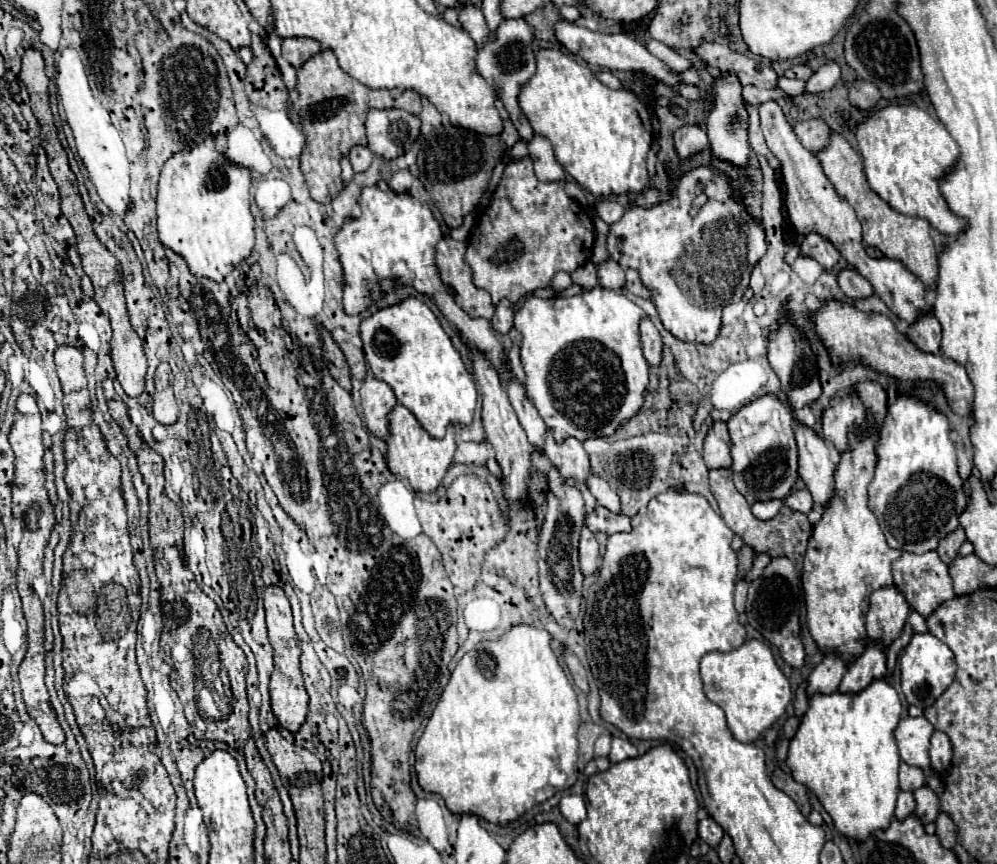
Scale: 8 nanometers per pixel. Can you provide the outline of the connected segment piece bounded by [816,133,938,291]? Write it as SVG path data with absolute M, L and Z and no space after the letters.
M838 133L830 135L830 143L826 149L816 153L816 157L822 163L822 169L838 195L850 203L850 207L856 211L856 217L862 225L862 245L864 247L878 247L886 257L900 259L912 273L916 273L926 291L936 287L938 279L938 249L930 235L932 227L926 219L914 219L908 215L898 213L892 209L884 199L880 199L878 193L874 193L866 181L864 169L862 169L862 157L860 153Z

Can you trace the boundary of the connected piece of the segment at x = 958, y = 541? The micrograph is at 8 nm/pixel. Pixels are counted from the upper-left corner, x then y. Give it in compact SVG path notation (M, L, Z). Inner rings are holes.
M958 527L958 529L954 529L950 535L946 535L946 539L942 539L942 543L938 543L938 555L940 555L940 559L946 563L946 565L950 565L952 563L952 559L958 555L958 549L960 549L960 545L966 541L966 535L964 535L964 531L962 531L962 527Z

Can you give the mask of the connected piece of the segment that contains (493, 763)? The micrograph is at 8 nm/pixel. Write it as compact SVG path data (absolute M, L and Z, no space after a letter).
M514 625L510 631L506 631L500 639L496 641L480 641L472 651L468 651L460 663L456 665L456 669L450 675L450 681L446 685L446 689L442 691L430 721L416 745L416 773L418 773L418 783L422 785L424 791L430 793L438 793L444 797L446 805L450 811L454 813L474 813L484 817L490 823L508 823L518 819L524 811L532 809L538 803L544 803L546 799L550 799L554 793L566 790L576 783L576 757L578 757L578 739L576 739L576 731L580 725L580 713L578 713L578 701L576 701L576 693L564 673L564 669L558 663L558 657L552 651L552 635L546 629L534 627L534 625Z

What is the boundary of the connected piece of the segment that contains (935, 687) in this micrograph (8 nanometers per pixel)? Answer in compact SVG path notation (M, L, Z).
M930 633L924 635L914 635L908 647L902 651L900 657L900 669L902 669L902 691L908 699L910 705L916 705L920 709L928 709L936 703L936 699L950 687L954 673L956 673L956 663L950 647L936 639Z

